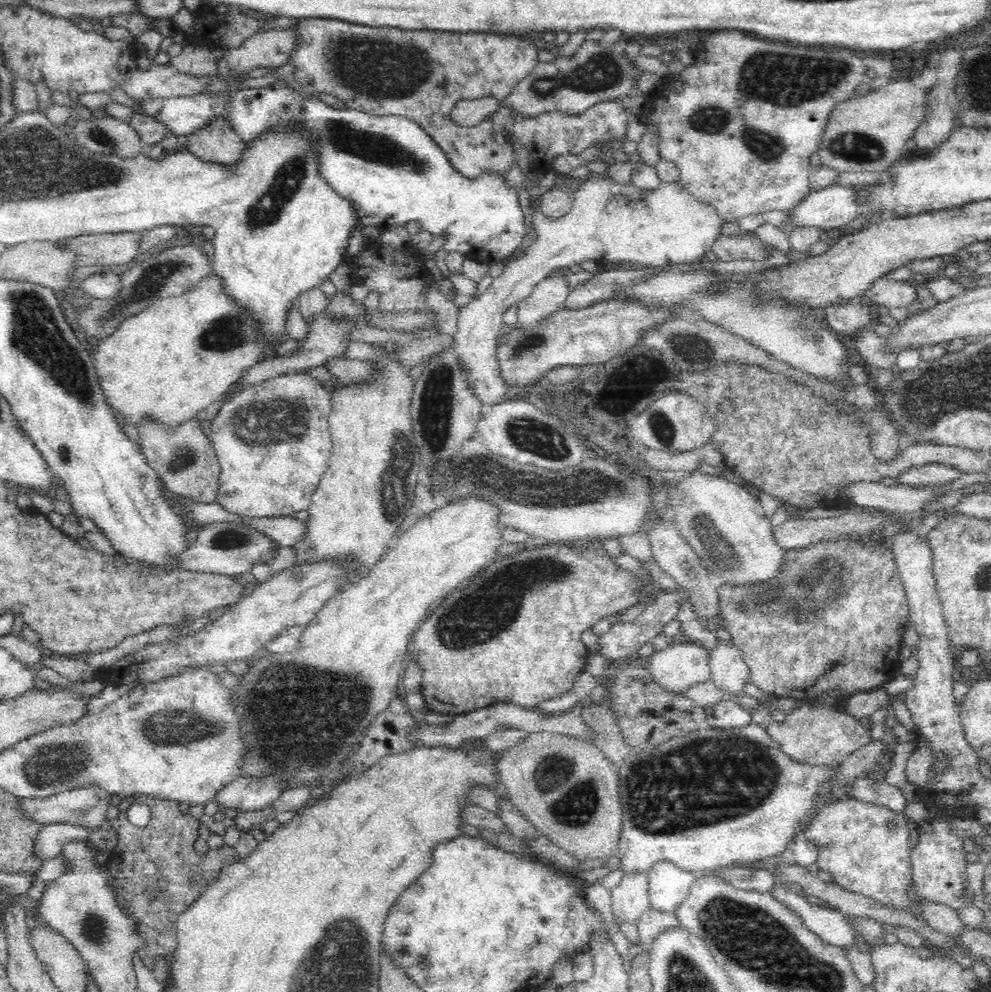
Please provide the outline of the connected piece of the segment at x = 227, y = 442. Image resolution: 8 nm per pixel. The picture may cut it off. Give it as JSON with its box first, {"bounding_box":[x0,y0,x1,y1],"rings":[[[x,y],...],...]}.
{"bounding_box":[209,371,332,518],"rings":[[[305,371],[300,373],[292,372],[282,374],[276,378],[268,378],[260,384],[248,386],[235,393],[226,403],[224,403],[217,415],[212,420],[212,432],[209,435],[212,446],[214,447],[218,462],[220,463],[220,474],[218,476],[219,494],[218,503],[227,512],[232,512],[237,516],[250,516],[251,518],[270,518],[270,517],[290,517],[292,513],[306,511],[311,504],[312,496],[318,489],[320,479],[324,476],[330,456],[332,456],[332,439],[329,429],[330,412],[332,412],[332,399],[330,399],[331,386],[324,387],[323,384]]]}

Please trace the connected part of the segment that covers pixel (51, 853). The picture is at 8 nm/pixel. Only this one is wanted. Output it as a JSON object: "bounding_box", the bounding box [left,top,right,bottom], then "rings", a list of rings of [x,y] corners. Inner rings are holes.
{"bounding_box":[33,824,90,862],"rings":[[[73,824],[42,825],[35,840],[33,853],[43,862],[56,858],[63,846],[74,839],[87,839],[90,828]]]}

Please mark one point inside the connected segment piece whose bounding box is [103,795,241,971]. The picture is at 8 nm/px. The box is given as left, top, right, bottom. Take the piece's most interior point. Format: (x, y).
(157, 877)

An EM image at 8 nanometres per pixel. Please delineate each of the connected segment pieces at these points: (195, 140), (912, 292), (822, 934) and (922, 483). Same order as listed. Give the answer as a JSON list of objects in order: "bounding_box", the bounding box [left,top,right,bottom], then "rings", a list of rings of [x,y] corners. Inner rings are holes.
[{"bounding_box":[188,118,245,166],"rings":[[[216,118],[188,136],[189,152],[202,160],[222,166],[234,166],[245,152],[242,138],[225,118]]]},{"bounding_box":[864,277,919,308],"rings":[[[882,277],[876,279],[871,290],[864,294],[868,302],[878,303],[886,308],[909,308],[919,298],[917,288],[911,281],[896,281]]]},{"bounding_box":[772,882,856,948],"rings":[[[778,882],[772,890],[772,895],[782,901],[784,905],[790,907],[796,915],[800,915],[806,927],[817,934],[825,943],[840,948],[854,946],[856,934],[848,926],[841,912],[832,909],[824,903],[817,904],[807,898],[792,893],[782,883]]]},{"bounding_box":[896,463,963,488],"rings":[[[930,463],[912,466],[904,474],[900,474],[896,478],[896,482],[911,488],[937,488],[960,478],[962,474],[963,472],[957,468],[945,464]]]}]

